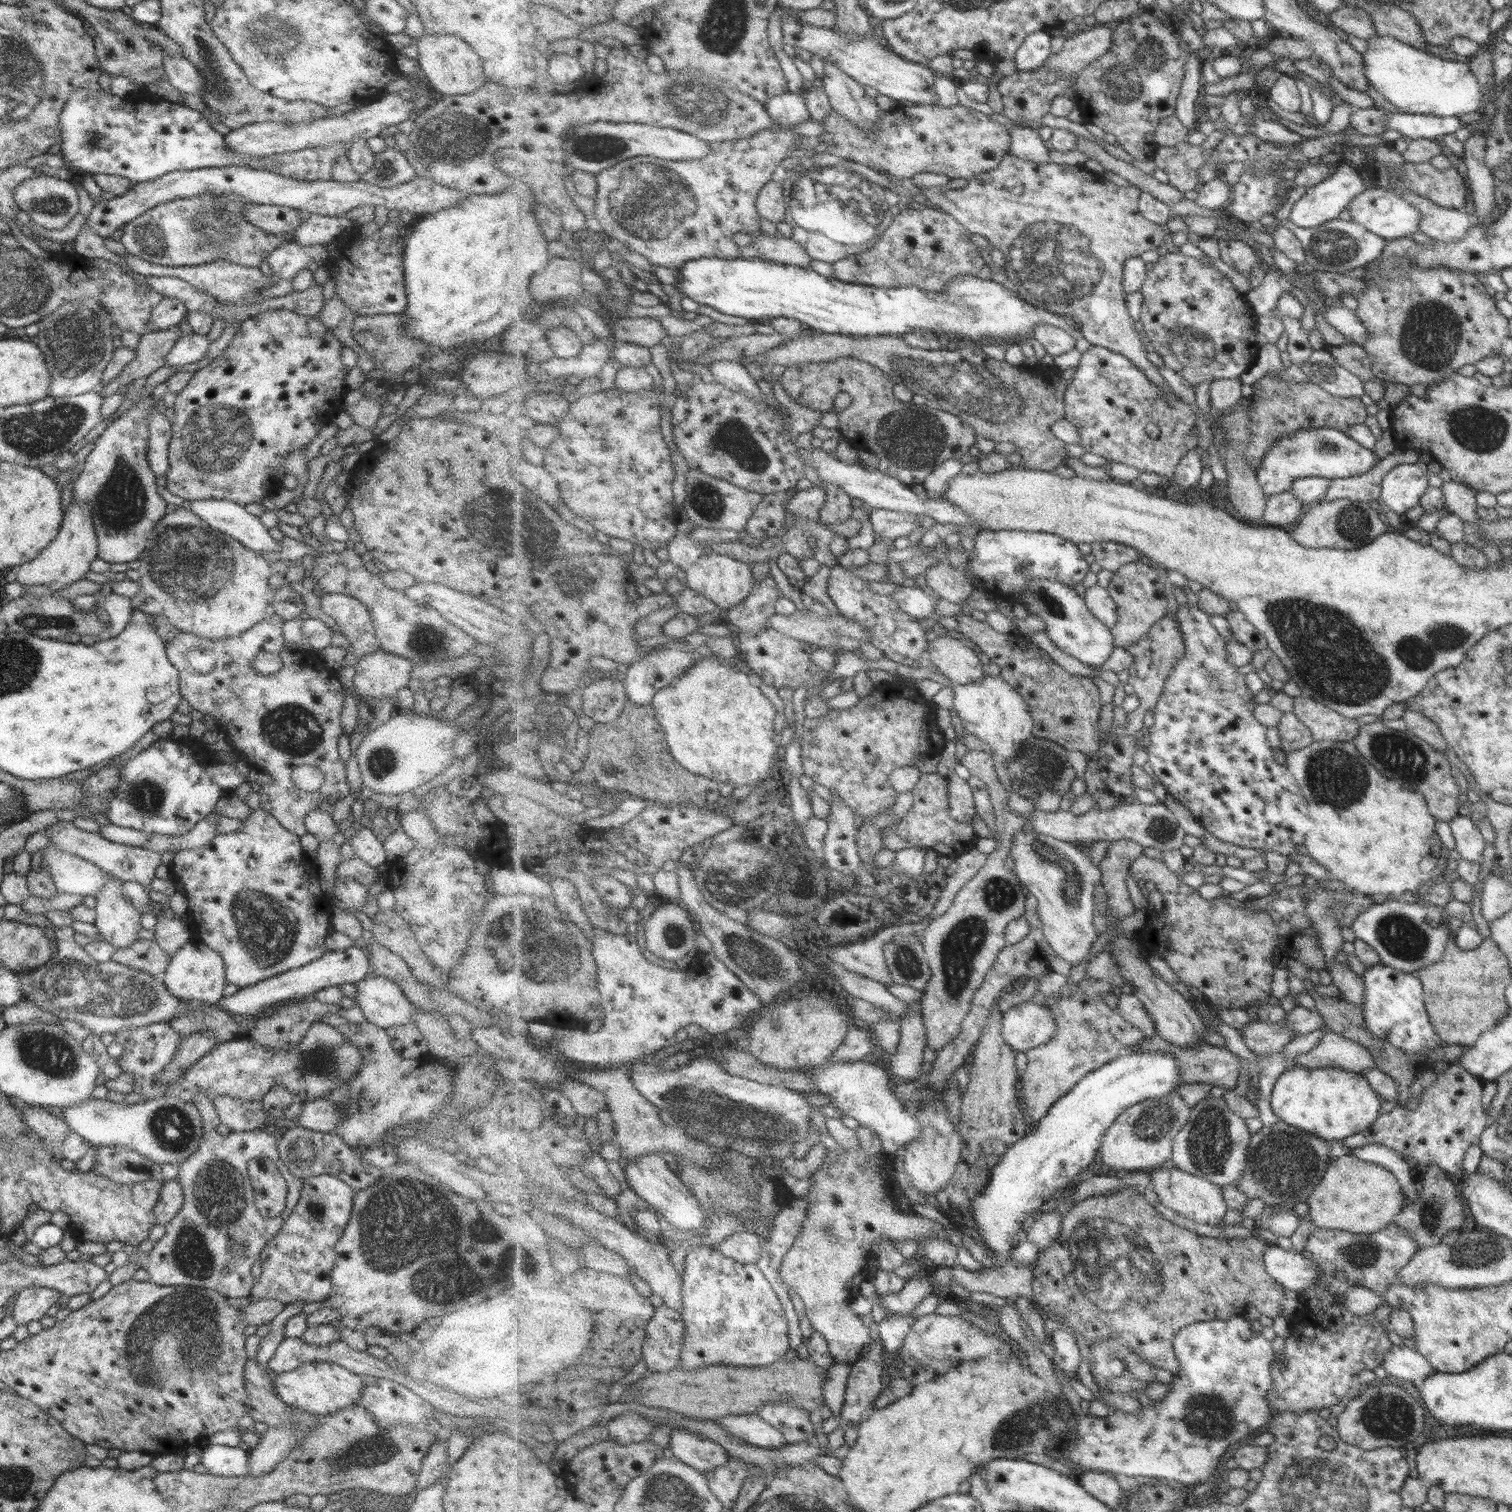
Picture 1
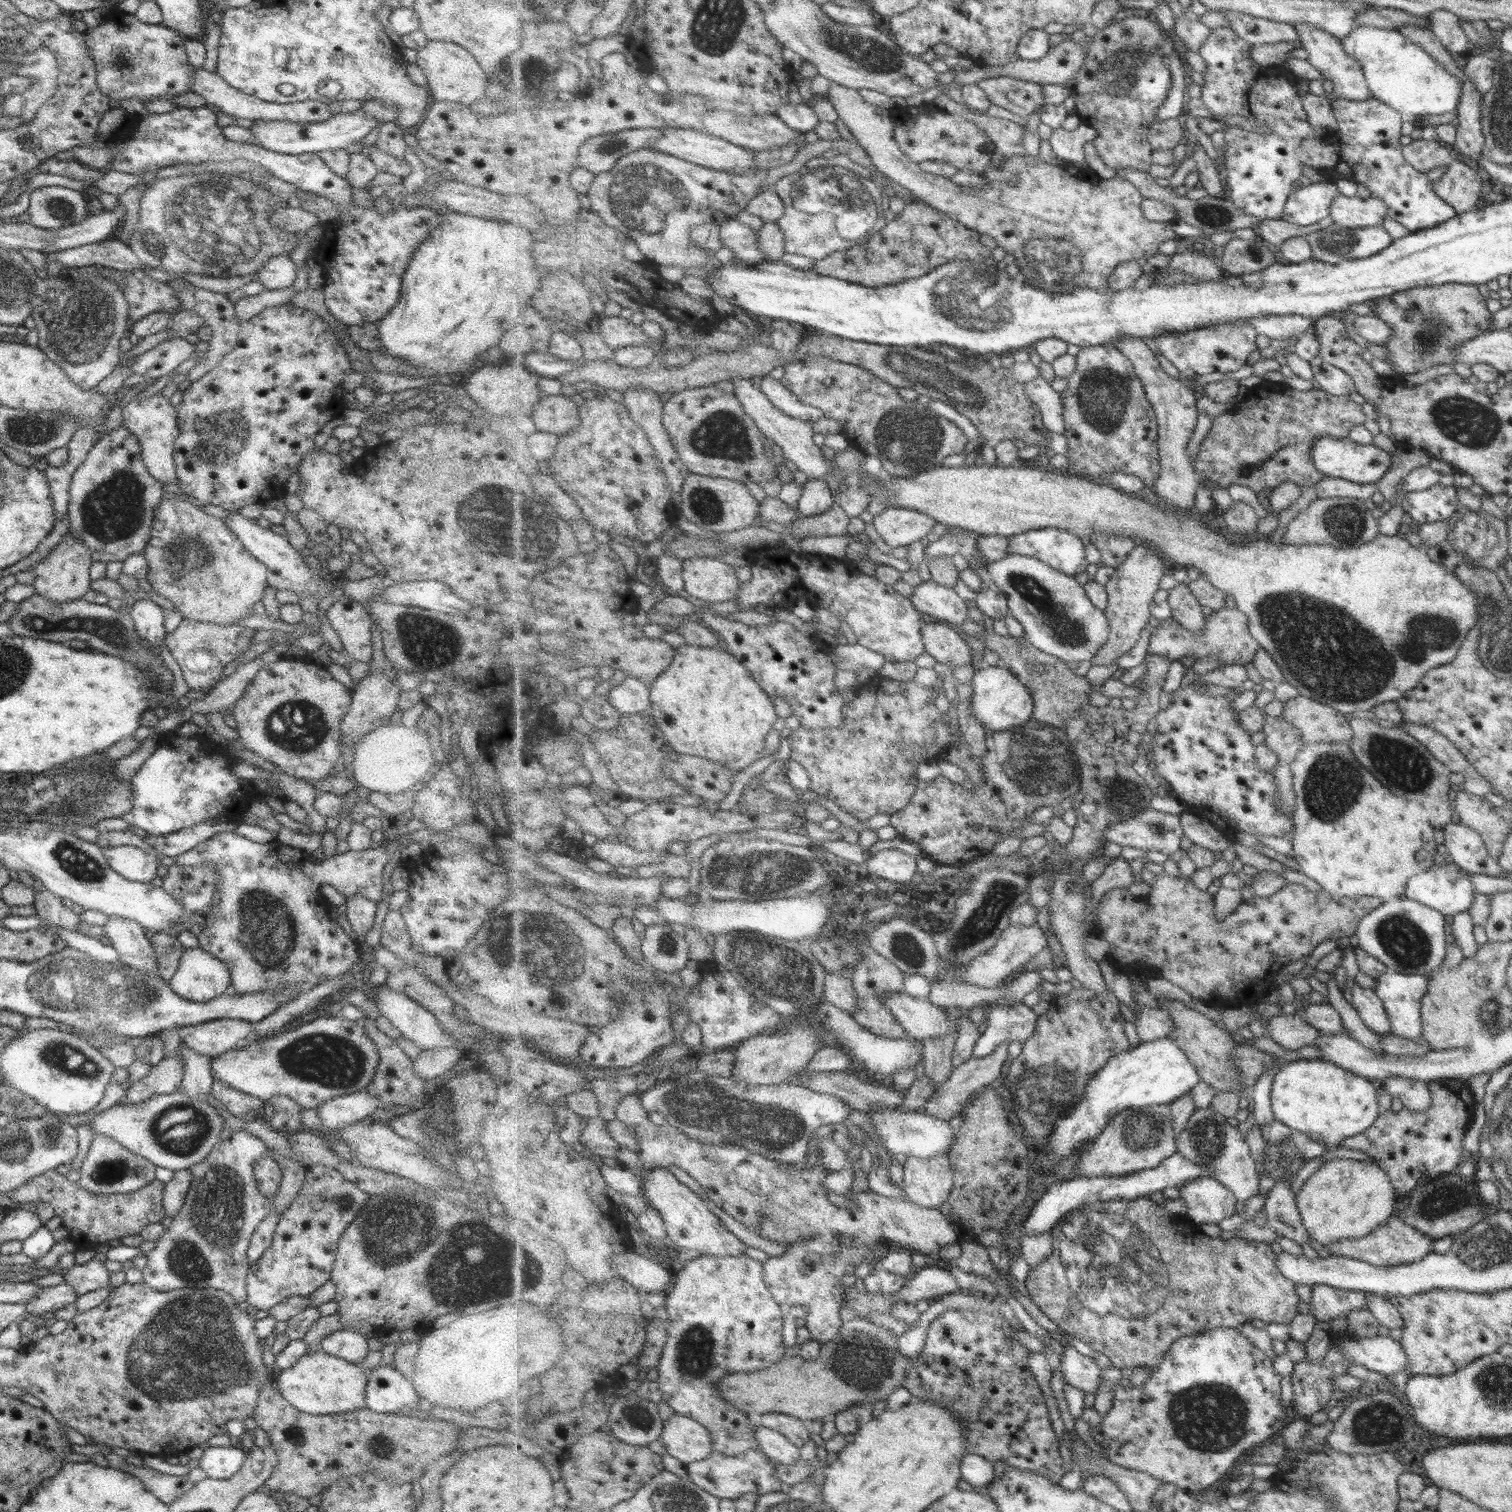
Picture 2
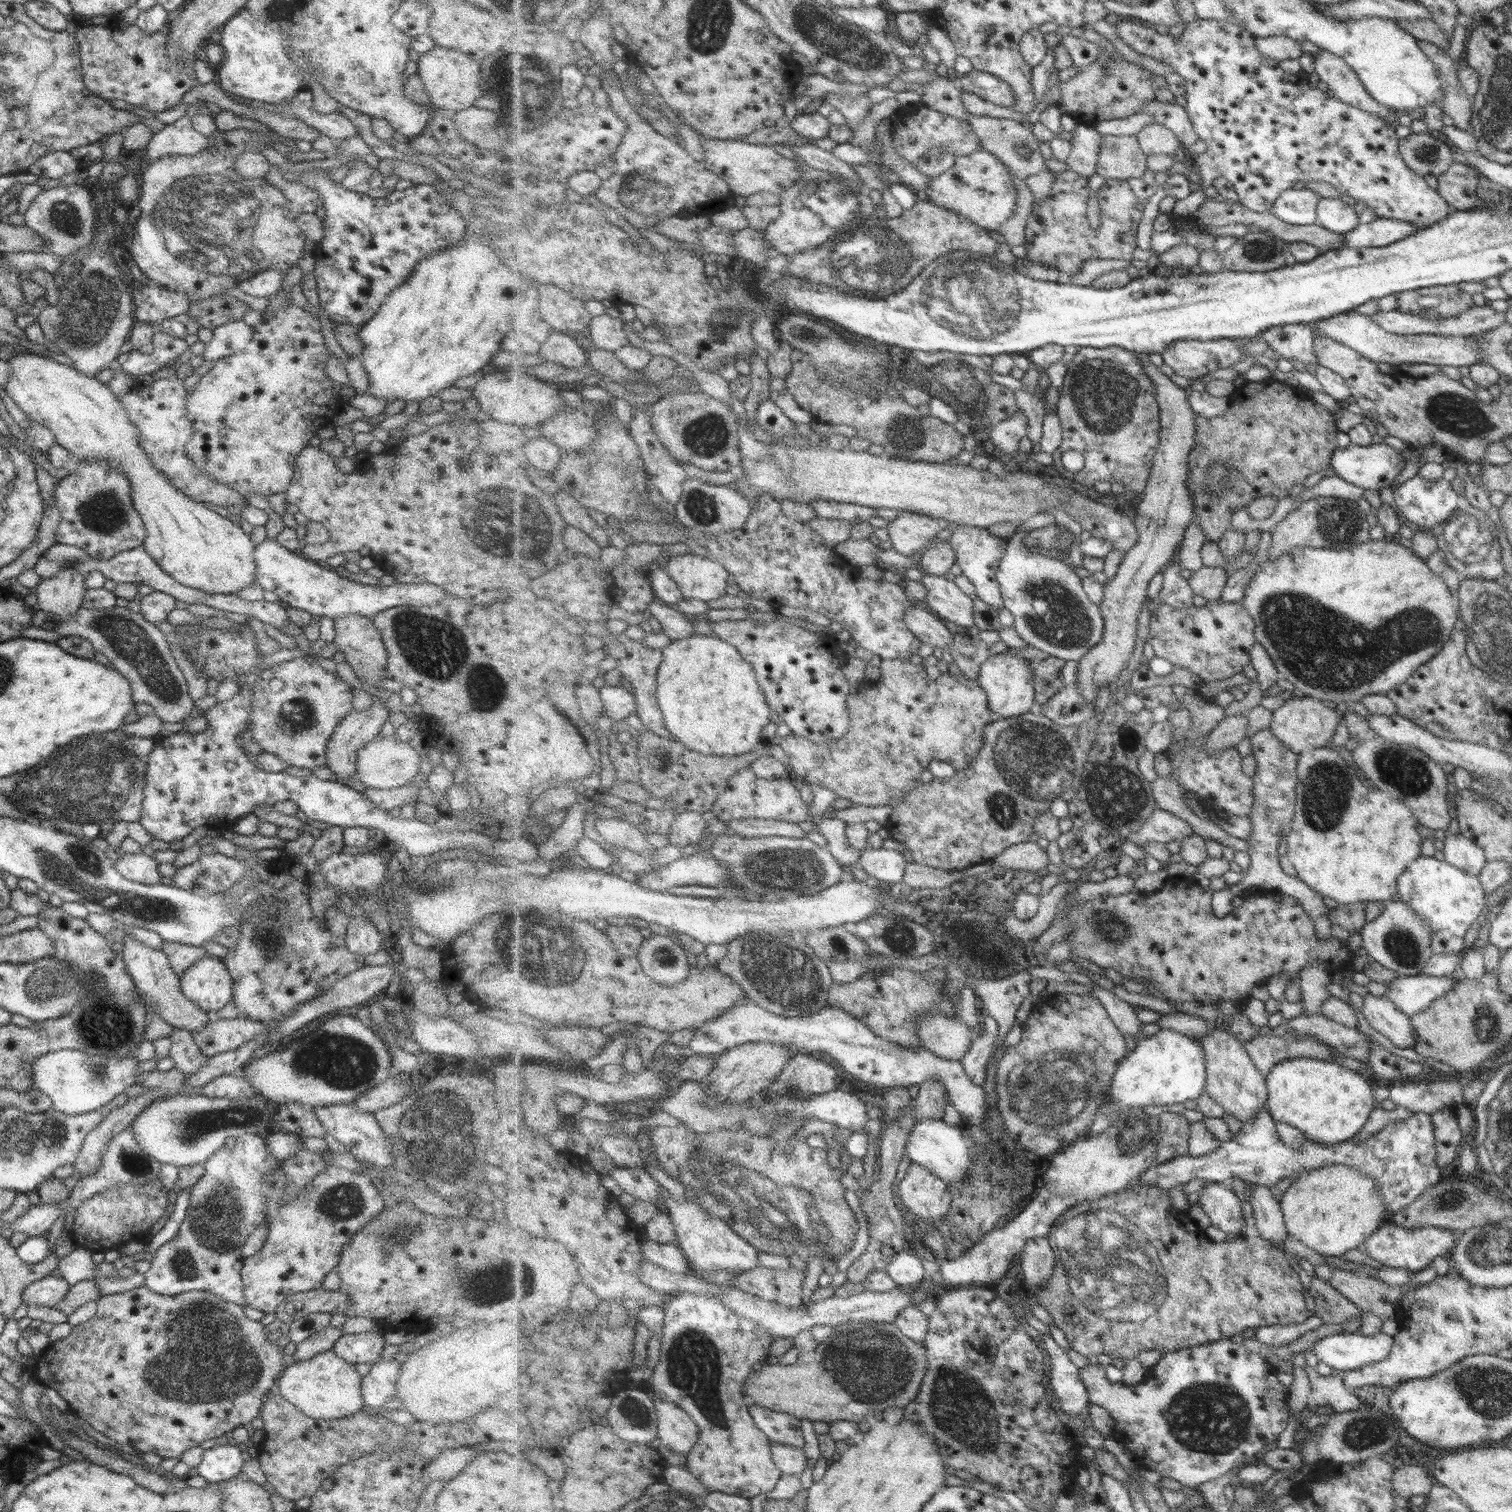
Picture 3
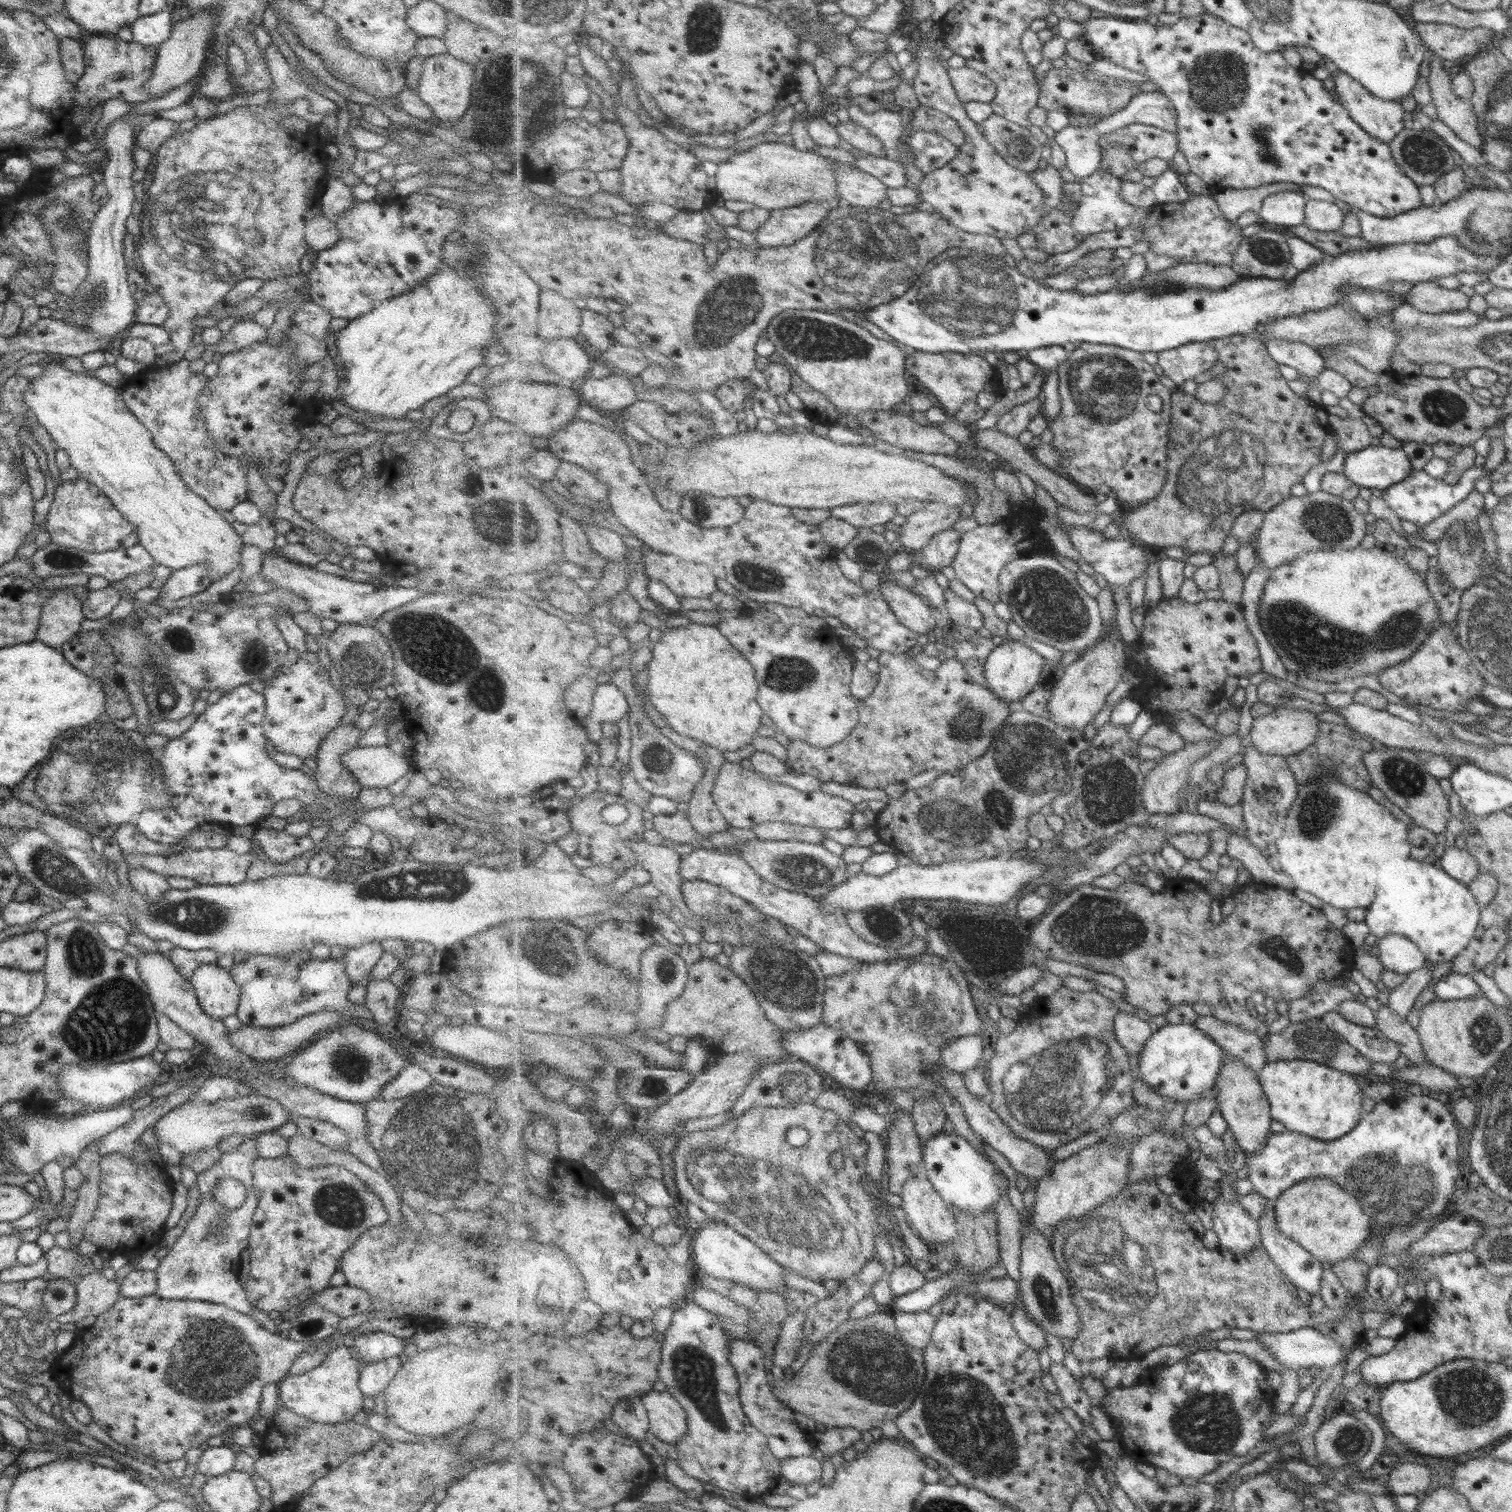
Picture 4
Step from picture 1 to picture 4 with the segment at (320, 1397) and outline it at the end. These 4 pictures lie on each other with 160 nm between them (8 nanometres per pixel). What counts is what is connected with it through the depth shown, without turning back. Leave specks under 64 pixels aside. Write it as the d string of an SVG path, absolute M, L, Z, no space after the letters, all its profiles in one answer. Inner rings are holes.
M347 1345L331 1350L312 1370L299 1375L288 1374L279 1384L279 1403L300 1416L317 1423L336 1424L352 1421L363 1410L364 1395L359 1387L360 1362Z

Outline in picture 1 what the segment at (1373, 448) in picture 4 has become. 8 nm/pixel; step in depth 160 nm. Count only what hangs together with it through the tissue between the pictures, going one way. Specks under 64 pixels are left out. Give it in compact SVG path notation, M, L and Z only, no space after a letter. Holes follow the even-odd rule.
M1312 427L1286 435L1272 445L1264 457L1258 478L1269 497L1273 494L1292 491L1294 483L1299 478L1310 476L1326 477L1327 479L1351 477L1367 473L1379 462L1374 451L1368 450L1344 431L1332 427Z

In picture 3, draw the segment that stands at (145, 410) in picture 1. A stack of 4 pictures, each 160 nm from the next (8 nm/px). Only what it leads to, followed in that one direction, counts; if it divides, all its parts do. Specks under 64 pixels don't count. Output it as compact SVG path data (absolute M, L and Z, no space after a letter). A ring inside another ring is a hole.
M104 459L78 461L70 473L56 485L54 502L60 510L62 522L56 531L56 542L76 546L88 556L99 560L110 560L120 552L143 547L146 539L146 528L140 514L132 506L132 485L128 475L111 467Z

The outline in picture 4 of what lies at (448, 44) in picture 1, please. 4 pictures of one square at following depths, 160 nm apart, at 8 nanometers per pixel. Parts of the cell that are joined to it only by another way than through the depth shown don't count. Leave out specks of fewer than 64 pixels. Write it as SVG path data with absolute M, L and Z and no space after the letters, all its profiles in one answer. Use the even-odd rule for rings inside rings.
M446 54L423 58L422 78L418 84L420 99L434 112L434 119L461 119L471 108L471 90L475 84L474 66Z

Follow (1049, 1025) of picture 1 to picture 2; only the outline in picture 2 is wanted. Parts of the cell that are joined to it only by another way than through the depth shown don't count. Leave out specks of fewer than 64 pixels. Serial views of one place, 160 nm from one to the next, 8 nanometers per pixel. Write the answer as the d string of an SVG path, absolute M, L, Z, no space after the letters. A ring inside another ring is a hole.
M1022 1003L1016 1008L1002 1008L989 1004L988 1008L988 1023L974 1050L974 1059L991 1056L1006 1042L1026 1044L1036 1034L1040 1016L1030 1006Z

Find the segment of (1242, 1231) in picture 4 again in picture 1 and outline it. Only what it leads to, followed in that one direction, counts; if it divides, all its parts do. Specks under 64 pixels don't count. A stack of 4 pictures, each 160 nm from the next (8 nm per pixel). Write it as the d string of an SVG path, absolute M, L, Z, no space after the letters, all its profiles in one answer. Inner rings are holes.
M1174 1165L1150 1170L1150 1172L1153 1180L1151 1188L1158 1194L1160 1202L1166 1207L1199 1223L1212 1226L1224 1224L1224 1218L1226 1218L1229 1206L1222 1186L1214 1184L1214 1182L1202 1176L1180 1170Z

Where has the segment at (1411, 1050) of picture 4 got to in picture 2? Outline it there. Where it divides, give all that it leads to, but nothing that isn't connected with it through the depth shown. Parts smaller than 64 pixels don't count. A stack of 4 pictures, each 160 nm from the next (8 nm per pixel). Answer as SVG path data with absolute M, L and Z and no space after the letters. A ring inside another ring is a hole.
M1357 984L1349 986L1348 989L1352 992L1351 1005L1357 1011L1362 1023L1379 1036L1390 1034L1392 1032L1390 1019L1388 1019L1382 1001L1378 999L1376 992L1370 990L1370 988L1363 988Z

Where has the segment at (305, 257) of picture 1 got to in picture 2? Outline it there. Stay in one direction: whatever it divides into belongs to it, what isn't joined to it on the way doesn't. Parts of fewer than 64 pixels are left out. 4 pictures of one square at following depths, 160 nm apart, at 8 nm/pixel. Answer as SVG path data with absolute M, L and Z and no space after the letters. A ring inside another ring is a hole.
M289 255L272 257L258 271L258 279L267 289L281 289L292 286L296 280L297 266Z

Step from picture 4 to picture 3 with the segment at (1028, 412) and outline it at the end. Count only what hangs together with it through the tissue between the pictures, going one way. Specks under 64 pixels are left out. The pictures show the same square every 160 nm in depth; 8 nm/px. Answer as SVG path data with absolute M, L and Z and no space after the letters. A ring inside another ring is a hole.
M1019 410L1012 418L1001 420L1001 423L992 427L990 435L997 448L1016 455L1020 452L1023 438L1028 436L1028 430L1030 430L1028 416Z

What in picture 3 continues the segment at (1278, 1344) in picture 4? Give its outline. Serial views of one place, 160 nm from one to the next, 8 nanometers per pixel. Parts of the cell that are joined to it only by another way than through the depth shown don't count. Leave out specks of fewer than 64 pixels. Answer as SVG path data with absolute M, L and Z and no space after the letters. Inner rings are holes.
M1344 1332L1321 1338L1308 1344L1307 1348L1327 1366L1343 1373L1386 1360L1392 1345L1393 1336L1382 1332L1372 1336L1362 1335L1361 1332Z

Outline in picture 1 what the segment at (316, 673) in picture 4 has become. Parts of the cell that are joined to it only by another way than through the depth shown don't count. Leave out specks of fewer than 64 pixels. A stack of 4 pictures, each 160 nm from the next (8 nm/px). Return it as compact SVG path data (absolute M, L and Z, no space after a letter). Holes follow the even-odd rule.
M275 613L266 616L262 622L234 639L214 642L197 640L193 634L180 631L176 639L166 644L166 648L168 660L179 671L179 689L184 700L188 700L188 704L194 710L219 720L220 730L232 736L233 747L240 750L248 758L248 762L252 762L251 767L271 776L271 781L261 785L258 791L262 810L272 814L286 830L301 837L307 833L305 816L316 809L320 799L328 797L337 802L351 794L349 783L346 781L346 763L338 753L338 738L344 733L340 725L340 713L346 694L338 678L330 678L328 674L304 674L314 668L306 668L302 651L295 651L286 646L284 623L285 620ZM260 652L276 654L282 660L282 674L262 676L256 672L252 661ZM303 764L315 766L325 774L325 783L320 790L306 792L295 785L292 780L293 770Z

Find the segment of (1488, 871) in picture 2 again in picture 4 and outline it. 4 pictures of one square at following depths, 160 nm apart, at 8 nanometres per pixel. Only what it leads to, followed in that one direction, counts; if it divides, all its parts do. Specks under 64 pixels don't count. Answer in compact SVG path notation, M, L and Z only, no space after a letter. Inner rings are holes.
M1455 845L1445 848L1444 854L1436 862L1441 865L1446 874L1465 885L1469 885L1479 873L1476 859L1467 850Z

